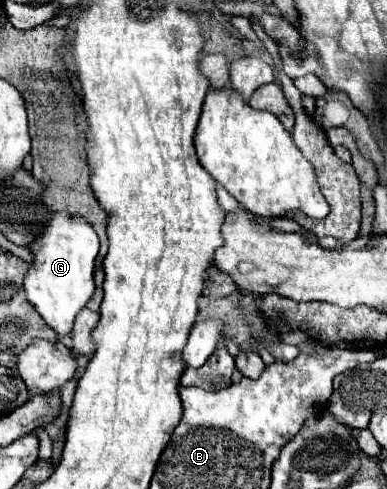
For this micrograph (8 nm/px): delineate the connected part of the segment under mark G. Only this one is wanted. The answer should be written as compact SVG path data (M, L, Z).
M51 211L41 235L29 245L29 249L33 253L33 263L29 265L23 283L27 301L59 337L69 335L75 315L85 307L95 291L93 269L99 253L99 237L85 217Z

